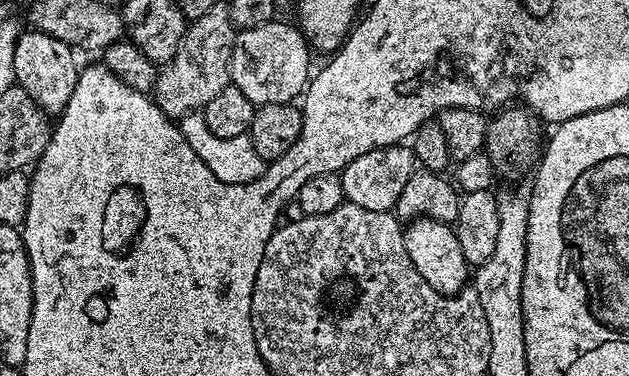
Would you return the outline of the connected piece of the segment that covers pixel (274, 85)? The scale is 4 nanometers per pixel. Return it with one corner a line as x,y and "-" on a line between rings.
274,19
259,27
242,29
233,39
229,64
230,82
239,87
247,99
251,99
254,107
267,103
287,105
296,102
311,80
309,53
311,46
296,24
288,25
285,21

